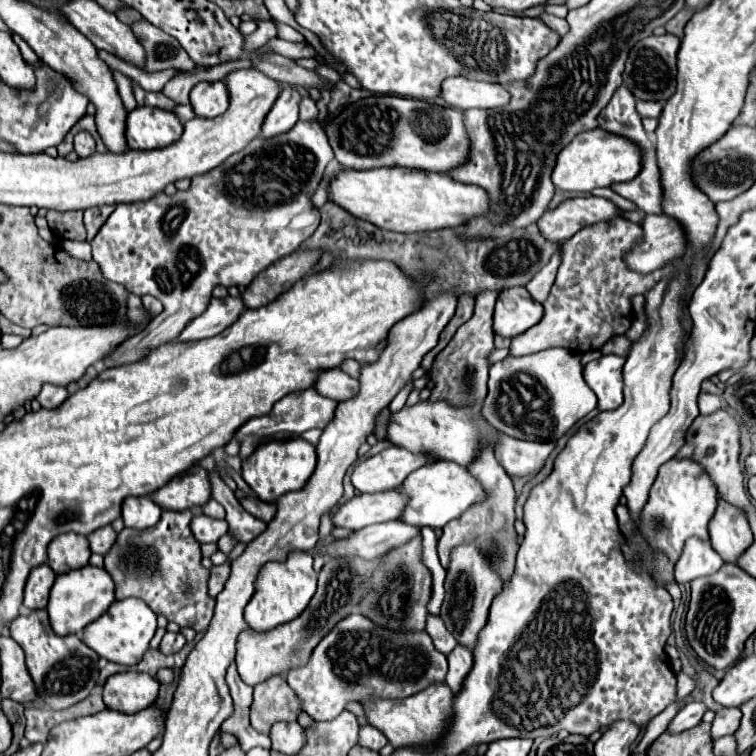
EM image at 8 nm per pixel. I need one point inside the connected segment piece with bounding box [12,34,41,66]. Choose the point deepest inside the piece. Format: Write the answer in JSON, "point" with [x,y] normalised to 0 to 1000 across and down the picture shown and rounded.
{"point":[37,71]}

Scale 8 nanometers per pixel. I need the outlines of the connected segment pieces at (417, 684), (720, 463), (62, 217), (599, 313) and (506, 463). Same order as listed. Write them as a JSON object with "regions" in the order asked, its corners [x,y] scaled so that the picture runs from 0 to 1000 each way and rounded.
{"regions":[[[[463,812],[455,820],[450,820],[450,825],[444,825],[444,831],[439,831],[439,836],[434,836],[421,849],[410,873],[402,881],[389,884],[378,892],[378,902],[386,907],[386,913],[397,923],[402,942],[407,942],[415,952],[439,952],[455,939],[458,929],[476,929],[479,923],[489,918],[511,921],[511,923],[534,923],[534,921],[556,915],[571,902],[587,899],[590,889],[593,889],[590,868],[574,857],[563,836],[524,839],[524,836],[495,828],[487,817],[476,812]]],[[[952,540],[937,550],[926,548],[913,561],[913,566],[907,571],[907,585],[905,585],[902,595],[894,601],[894,606],[910,606],[910,608],[929,614],[931,624],[942,632],[942,638],[950,648],[950,661],[958,661],[958,664],[979,672],[981,677],[989,677],[989,675],[997,675],[997,669],[992,667],[992,659],[984,648],[984,627],[979,619],[976,603],[979,603],[979,561],[958,540]]],[[[63,278],[63,299],[79,317],[114,317],[114,302],[108,294],[111,280],[69,280]]],[[[817,286],[804,294],[775,299],[749,317],[743,323],[743,349],[735,373],[720,399],[720,421],[677,447],[675,471],[696,471],[735,458],[772,468],[778,463],[791,463],[810,444],[825,442],[836,429],[833,394],[854,389],[854,384],[878,365],[878,357],[844,362],[825,349],[823,339],[847,317],[847,307],[844,296]]],[[[659,571],[656,608],[672,630],[698,630],[712,624],[730,595],[730,585],[693,585]]]]}

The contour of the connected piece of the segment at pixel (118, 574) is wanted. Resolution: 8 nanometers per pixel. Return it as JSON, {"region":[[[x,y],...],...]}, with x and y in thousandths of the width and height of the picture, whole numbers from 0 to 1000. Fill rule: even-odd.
{"region":[[[217,675],[212,690],[198,698],[198,701],[177,701],[177,698],[164,698],[156,706],[153,720],[146,725],[146,730],[138,735],[138,751],[143,754],[143,759],[148,762],[151,772],[153,772],[153,791],[169,791],[169,788],[180,788],[185,794],[190,794],[204,810],[217,812],[225,823],[233,823],[238,828],[251,828],[259,836],[272,833],[280,812],[283,812],[283,791],[275,788],[275,754],[265,749],[267,733],[265,733],[265,720],[262,714],[254,709],[251,701],[251,690],[254,690],[254,675],[241,675],[241,677],[230,677],[230,675]],[[262,778],[262,794],[249,794],[251,780]]]}

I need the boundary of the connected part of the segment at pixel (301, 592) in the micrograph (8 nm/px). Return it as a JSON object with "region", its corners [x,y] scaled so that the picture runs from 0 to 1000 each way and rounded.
{"region":[[[386,730],[376,743],[354,743],[339,770],[339,783],[323,807],[325,823],[341,833],[352,836],[381,820],[389,820],[402,810],[418,783],[418,757],[413,751],[413,735],[402,730]]]}

